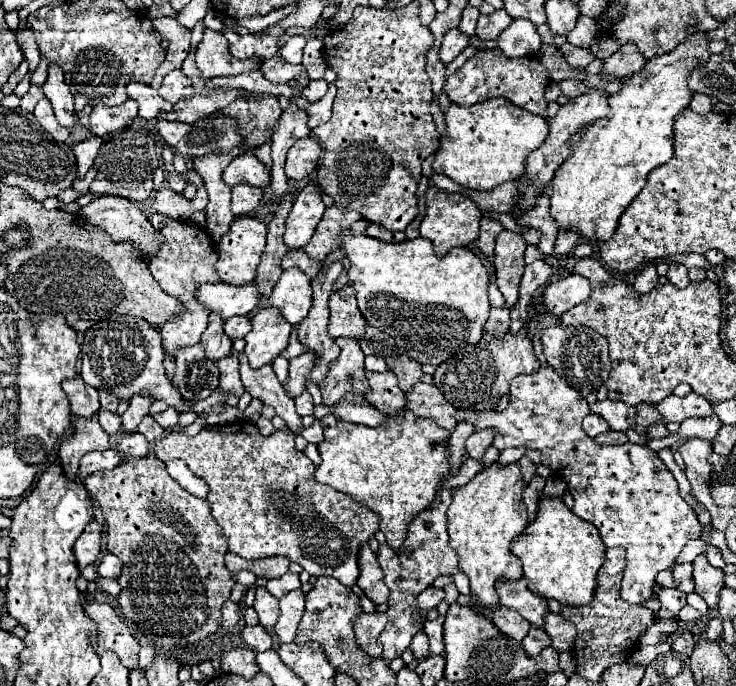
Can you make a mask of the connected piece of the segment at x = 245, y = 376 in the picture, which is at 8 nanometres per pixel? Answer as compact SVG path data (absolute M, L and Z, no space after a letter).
M235 352L239 360L239 374L241 374L241 382L247 388L247 392L253 398L261 398L263 404L269 404L277 410L277 414L287 422L289 430L293 434L299 434L301 430L301 416L295 412L295 402L291 396L287 396L285 388L279 384L271 364L263 366L263 370L253 370L247 364L247 356L245 352Z

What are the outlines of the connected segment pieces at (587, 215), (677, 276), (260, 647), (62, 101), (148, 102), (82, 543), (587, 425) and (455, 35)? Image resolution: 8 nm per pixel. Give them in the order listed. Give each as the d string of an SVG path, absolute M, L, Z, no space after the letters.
M691 32L691 36L675 50L649 60L641 72L625 78L623 88L609 98L609 114L591 124L591 128L585 128L581 138L571 138L573 154L555 172L551 194L551 216L561 230L577 232L593 242L605 242L613 238L621 214L641 192L649 172L673 156L673 120L691 102L693 92L687 86L687 76L697 64L703 64L711 56L707 44L709 38L705 32Z
M671 262L669 264L669 272L667 272L667 278L671 284L675 284L677 288L685 288L691 280L687 276L687 268L683 264L677 264L677 262Z
M245 626L245 630L241 632L243 640L249 648L253 648L255 652L265 652L271 648L271 636L263 626Z
M49 66L49 76L43 86L43 92L49 98L49 102L53 104L57 122L65 128L73 128L73 124L75 124L73 96L69 92L67 84L63 82L63 72L59 66Z
M129 82L127 84L127 94L137 100L137 104L139 104L139 116L145 118L145 120L153 120L153 118L157 118L157 114L161 110L169 110L173 106L171 102L163 100L157 94L157 90L153 90L151 86L141 84L141 82Z
M91 520L73 546L73 554L79 570L83 570L85 566L93 564L99 558L99 552L101 552L99 542L101 542L101 526L95 520Z
M589 414L589 416L583 420L583 430L587 432L587 436L595 438L595 436L599 436L599 434L609 432L609 424L607 424L601 416L597 416L597 414Z
M451 28L443 42L441 42L441 50L439 50L439 60L443 60L443 64L449 64L455 56L461 54L461 50L469 44L469 36L465 36L461 30Z

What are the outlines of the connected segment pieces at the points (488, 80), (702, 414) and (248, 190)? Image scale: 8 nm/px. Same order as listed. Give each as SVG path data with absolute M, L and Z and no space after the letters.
M491 48L491 50L475 52L455 74L451 74L445 80L443 92L457 106L471 106L475 102L485 102L489 98L503 96L509 102L513 102L533 114L545 116L547 100L543 98L543 92L545 92L547 84L549 84L549 76L535 56L507 58L499 48Z
M691 392L685 398L679 398L675 394L667 396L659 404L655 404L657 412L665 422L683 422L685 418L707 418L713 416L713 406L703 396Z
M233 186L233 214L235 216L243 216L249 214L259 200L263 198L263 190L255 188L255 186Z

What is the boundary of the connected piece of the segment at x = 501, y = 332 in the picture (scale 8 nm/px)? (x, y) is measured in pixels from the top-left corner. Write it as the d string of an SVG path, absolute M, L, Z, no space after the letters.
M491 308L489 320L485 322L485 330L491 336L505 336L509 332L509 310L507 308Z

